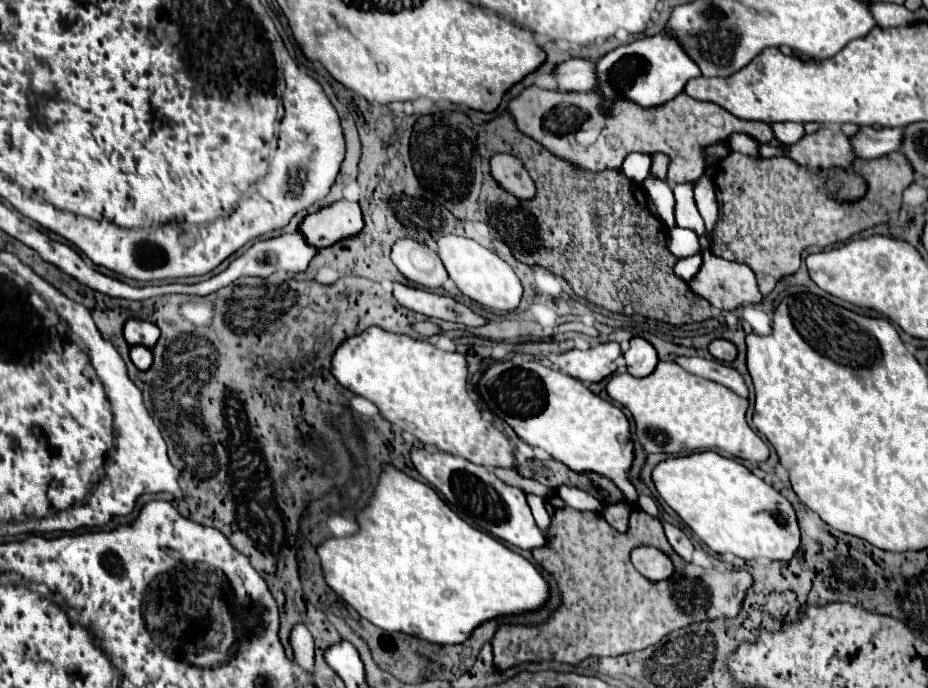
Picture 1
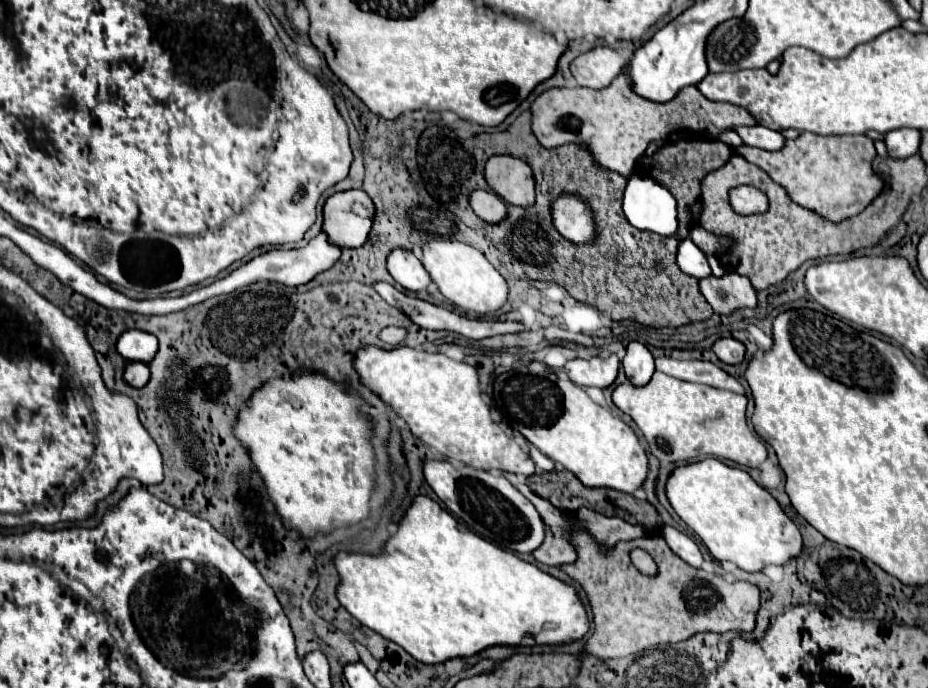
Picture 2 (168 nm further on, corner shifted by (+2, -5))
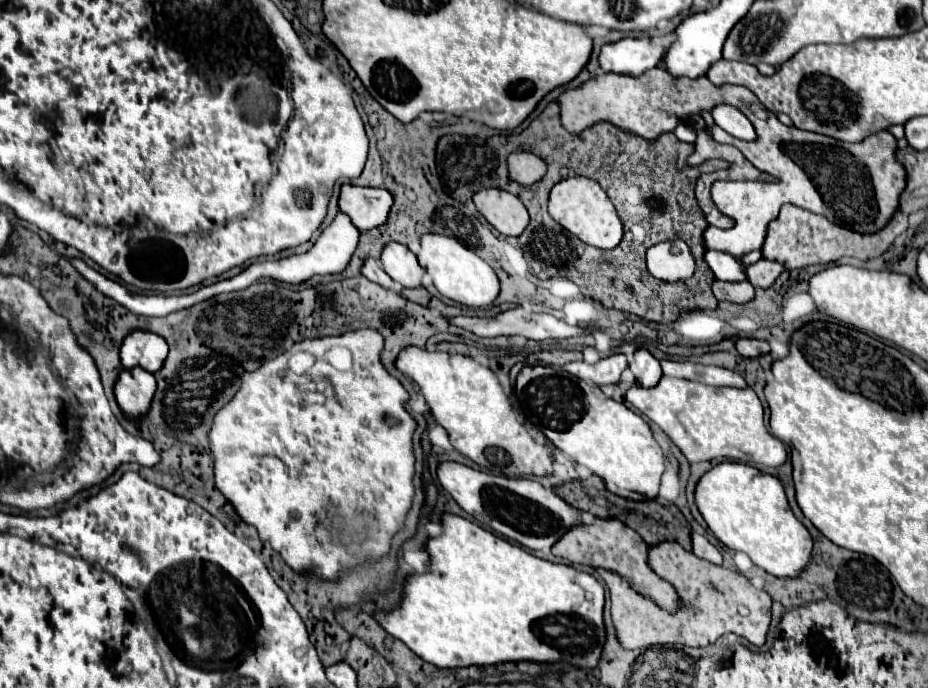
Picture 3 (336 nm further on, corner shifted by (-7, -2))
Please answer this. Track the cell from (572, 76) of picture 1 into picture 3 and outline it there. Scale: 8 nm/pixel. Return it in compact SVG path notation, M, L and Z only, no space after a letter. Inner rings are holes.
M626 37L602 47L600 67L604 73L638 77L644 71L658 67L658 63L664 59L664 53L666 53L666 47L652 45L650 39Z

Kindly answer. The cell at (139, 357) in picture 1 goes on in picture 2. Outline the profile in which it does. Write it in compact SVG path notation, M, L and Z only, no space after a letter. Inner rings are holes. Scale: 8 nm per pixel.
M129 362L123 374L125 382L135 386L135 388L143 388L149 382L149 366L147 364L139 364L139 362Z

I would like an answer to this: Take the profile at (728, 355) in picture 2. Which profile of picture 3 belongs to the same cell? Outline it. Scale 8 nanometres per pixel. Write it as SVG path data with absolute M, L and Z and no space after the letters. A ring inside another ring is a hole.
M738 339L736 351L742 357L760 357L760 355L770 353L770 345L766 341L758 341L758 339Z

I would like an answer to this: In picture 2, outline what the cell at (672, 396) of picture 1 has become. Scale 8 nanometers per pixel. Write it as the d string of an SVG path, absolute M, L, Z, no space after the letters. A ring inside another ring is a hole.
M655 372L643 388L629 382L613 390L615 406L629 414L643 432L649 450L661 464L693 460L703 456L721 456L737 464L757 468L767 458L765 442L755 436L745 420L747 398L711 388L705 384L683 382L663 372Z

